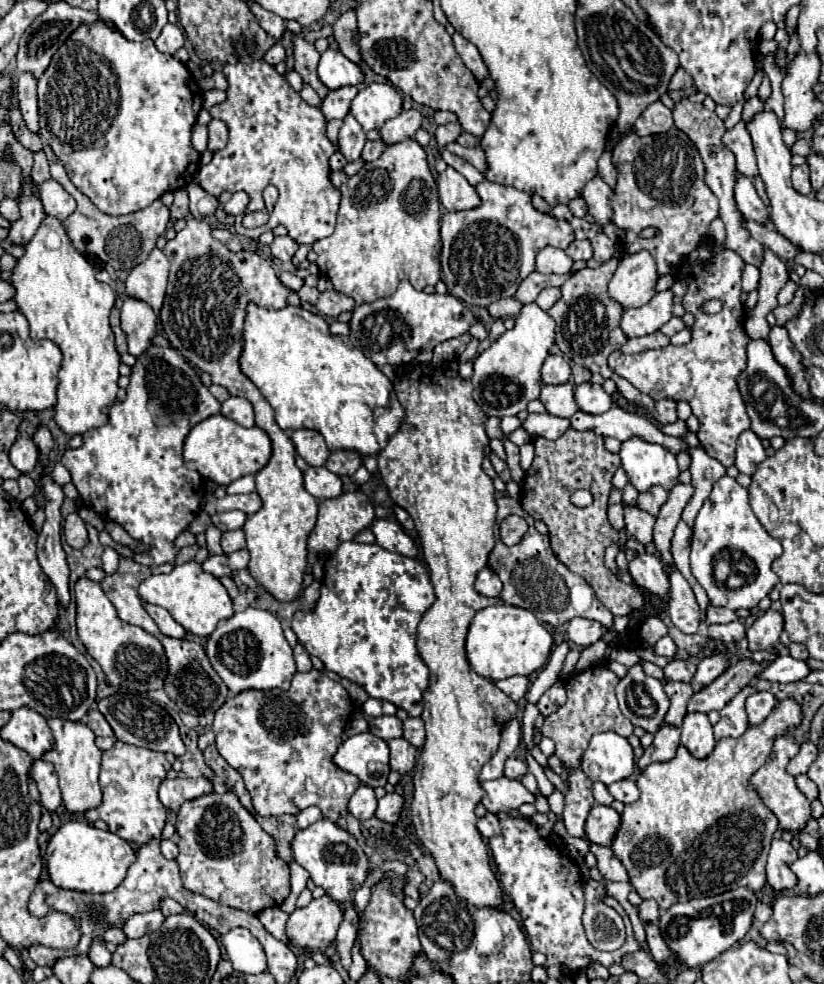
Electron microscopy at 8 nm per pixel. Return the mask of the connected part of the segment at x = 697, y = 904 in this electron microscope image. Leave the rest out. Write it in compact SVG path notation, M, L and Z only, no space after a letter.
M735 888L719 896L679 902L673 904L659 918L659 928L669 948L677 954L679 962L683 962L687 968L697 968L715 960L719 954L723 954L725 950L743 940L743 936L751 928L757 902L759 902L757 894L751 892L749 888Z

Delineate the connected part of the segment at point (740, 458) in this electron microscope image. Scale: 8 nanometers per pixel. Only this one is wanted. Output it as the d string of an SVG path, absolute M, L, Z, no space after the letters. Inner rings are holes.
M749 428L745 432L739 434L739 440L737 440L737 460L735 460L735 466L741 474L747 474L747 476L753 476L755 468L767 458L765 454L765 448L759 440L759 436L755 436L755 432Z

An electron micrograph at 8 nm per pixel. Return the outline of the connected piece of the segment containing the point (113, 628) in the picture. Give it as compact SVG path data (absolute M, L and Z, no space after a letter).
M79 578L75 584L75 602L77 602L77 634L87 652L101 664L107 682L117 688L129 688L139 692L159 690L165 684L167 676L167 656L163 644L153 634L145 632L139 626L131 626L119 620L115 606L105 596L101 586L89 578Z

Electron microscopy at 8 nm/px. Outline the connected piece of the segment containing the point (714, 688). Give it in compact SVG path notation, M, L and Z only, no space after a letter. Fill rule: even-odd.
M737 660L719 676L719 680L713 680L703 690L695 692L689 700L687 710L689 712L709 712L709 710L721 710L741 688L751 684L759 672L763 672L767 664L755 664L753 660Z

